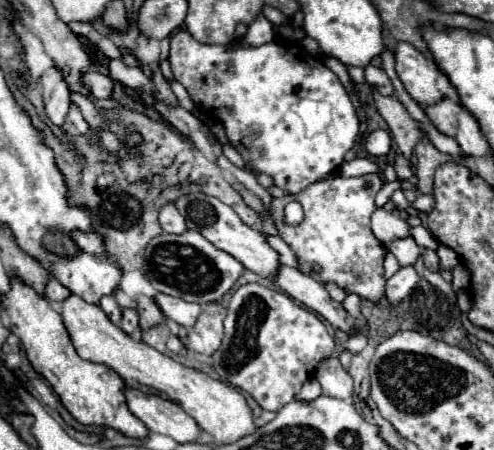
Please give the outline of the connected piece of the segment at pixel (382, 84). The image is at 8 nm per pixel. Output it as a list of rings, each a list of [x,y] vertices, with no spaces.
[[[367,66],[365,68],[365,78],[367,78],[367,84],[373,86],[379,94],[383,96],[393,96],[393,84],[389,80],[389,76],[383,72],[383,68],[377,68],[377,66]]]

